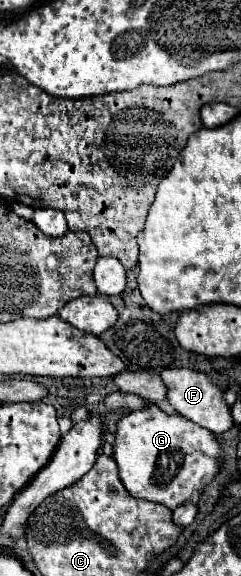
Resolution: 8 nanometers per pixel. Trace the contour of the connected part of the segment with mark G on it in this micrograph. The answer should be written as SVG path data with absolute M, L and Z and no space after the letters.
M147 401L143 409L135 409L117 421L113 457L119 465L119 477L123 485L133 497L163 503L169 509L175 509L177 505L203 493L203 489L217 477L225 453L223 453L219 439L211 431L201 429L199 425L195 425L193 421L187 421L185 417L177 413L173 415L165 413L157 403Z

